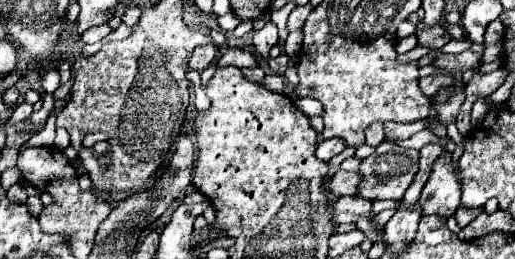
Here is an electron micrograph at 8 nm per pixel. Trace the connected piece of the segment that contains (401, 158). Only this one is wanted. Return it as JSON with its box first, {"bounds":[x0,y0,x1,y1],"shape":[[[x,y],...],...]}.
{"bounds":[360,141,420,201],"shape":[[[392,141],[380,143],[376,147],[376,151],[366,157],[360,165],[360,175],[362,175],[362,183],[360,183],[360,197],[366,197],[370,201],[376,199],[392,199],[392,201],[400,201],[408,189],[408,185],[412,183],[416,171],[418,171],[418,161],[420,161],[420,153],[416,149],[406,149],[400,147]]]}

